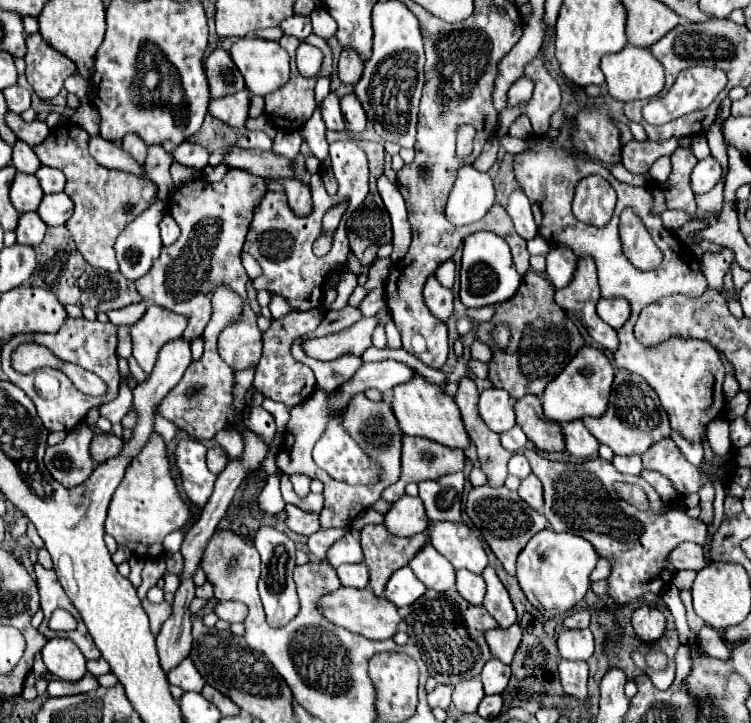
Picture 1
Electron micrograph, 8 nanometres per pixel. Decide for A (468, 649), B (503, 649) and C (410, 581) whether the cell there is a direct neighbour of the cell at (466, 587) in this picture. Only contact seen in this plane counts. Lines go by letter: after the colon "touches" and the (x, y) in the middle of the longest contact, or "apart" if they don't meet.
A: touches (466, 599)
B: apart
C: apart

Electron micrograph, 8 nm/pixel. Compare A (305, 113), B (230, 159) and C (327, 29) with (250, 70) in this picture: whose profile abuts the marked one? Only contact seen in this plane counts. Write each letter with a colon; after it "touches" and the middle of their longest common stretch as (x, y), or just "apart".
A: touches (289, 69)
B: apart
C: apart

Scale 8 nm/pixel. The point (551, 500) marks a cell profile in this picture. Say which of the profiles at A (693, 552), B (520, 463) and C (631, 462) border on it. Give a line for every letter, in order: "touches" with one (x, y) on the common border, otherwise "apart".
A: touches (678, 546)
B: touches (528, 461)
C: touches (622, 472)

